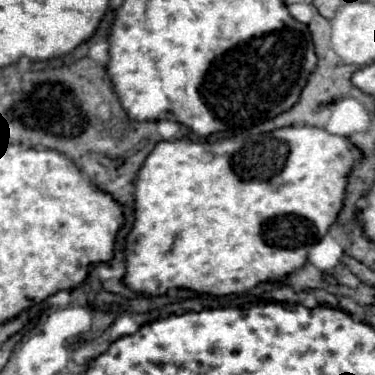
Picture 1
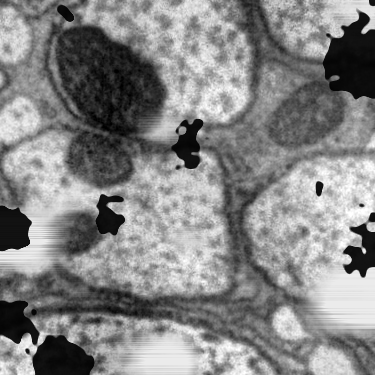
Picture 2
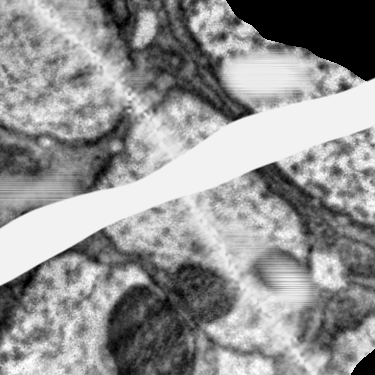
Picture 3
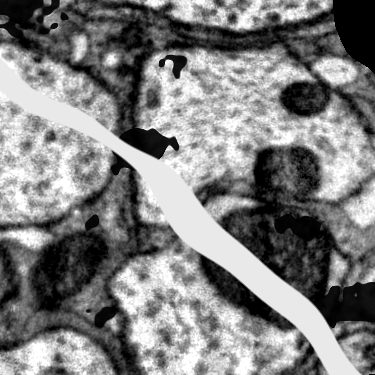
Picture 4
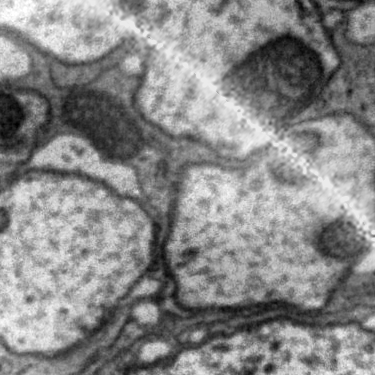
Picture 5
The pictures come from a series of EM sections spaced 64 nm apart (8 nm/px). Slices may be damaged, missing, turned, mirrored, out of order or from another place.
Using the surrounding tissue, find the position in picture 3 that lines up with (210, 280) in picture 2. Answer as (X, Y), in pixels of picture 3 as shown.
(176, 108)

